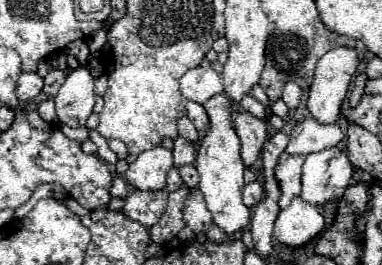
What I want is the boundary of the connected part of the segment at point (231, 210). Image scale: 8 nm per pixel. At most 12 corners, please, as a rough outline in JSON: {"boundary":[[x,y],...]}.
{"boundary":[[224,94],[204,104],[208,136],[194,166],[214,224],[248,226],[244,164]]}

